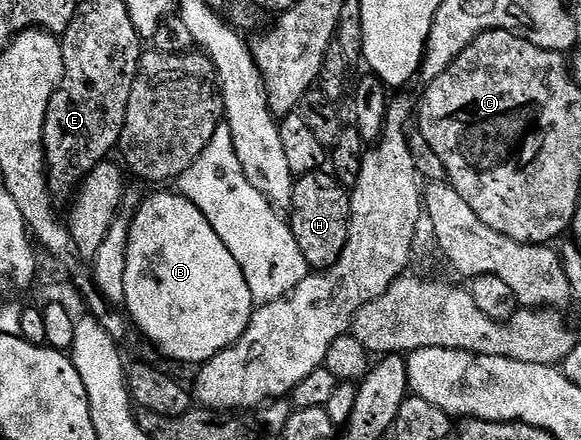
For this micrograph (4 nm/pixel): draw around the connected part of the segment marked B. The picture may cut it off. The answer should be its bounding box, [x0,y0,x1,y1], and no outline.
[124,192,256,364]

